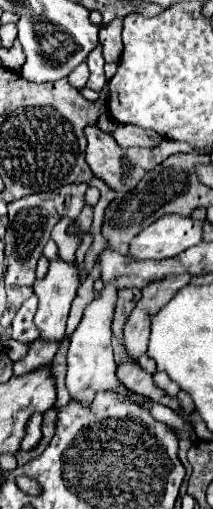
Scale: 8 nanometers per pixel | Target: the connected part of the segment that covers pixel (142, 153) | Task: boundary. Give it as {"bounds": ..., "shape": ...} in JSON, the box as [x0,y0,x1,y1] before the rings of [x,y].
{"bounds":[84,124,194,194],"shape":[[[88,124],[84,128],[84,134],[86,134],[86,140],[88,140],[88,146],[86,146],[86,162],[88,162],[88,166],[92,168],[94,176],[102,178],[118,194],[124,194],[124,192],[132,190],[148,170],[158,166],[168,156],[178,154],[178,152],[194,152],[194,148],[190,144],[172,142],[172,140],[162,140],[156,148],[130,148],[130,150],[124,150],[124,148],[120,148],[116,144],[116,140],[110,134],[102,132],[96,124]]]}

